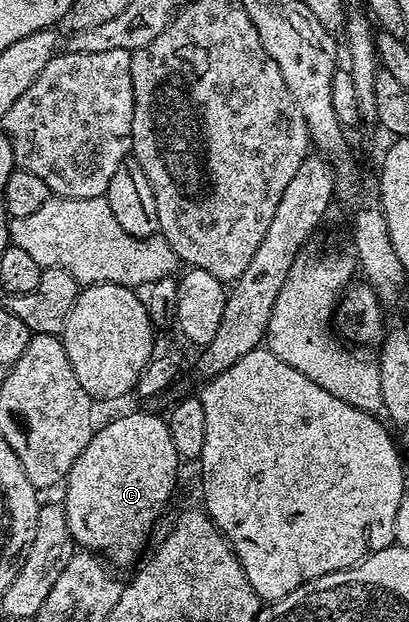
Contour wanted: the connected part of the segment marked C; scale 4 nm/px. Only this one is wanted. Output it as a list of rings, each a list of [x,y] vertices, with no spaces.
[[[128,412],[125,416],[110,421],[104,429],[101,427],[73,463],[62,488],[64,513],[73,541],[81,549],[97,553],[113,565],[135,565],[141,559],[140,551],[148,544],[148,535],[151,534],[156,519],[163,514],[164,507],[176,488],[176,471],[180,467],[182,461],[174,450],[174,438],[170,438],[168,421],[163,415]]]

